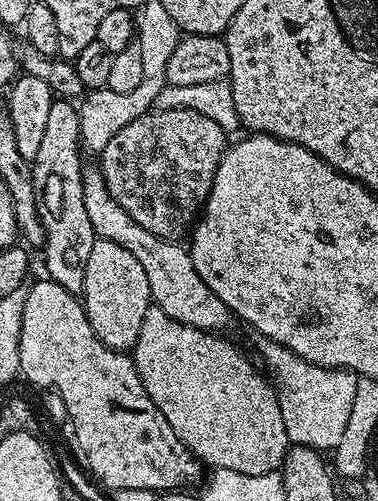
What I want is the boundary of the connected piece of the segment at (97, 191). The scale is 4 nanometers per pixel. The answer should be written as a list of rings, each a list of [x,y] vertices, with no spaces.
[[[97,167],[85,169],[82,177],[84,186],[84,210],[88,210],[88,218],[92,222],[95,237],[100,240],[111,240],[116,246],[124,246],[128,254],[133,254],[136,262],[144,266],[144,274],[148,274],[150,299],[153,307],[164,310],[168,318],[176,318],[176,322],[184,322],[193,328],[215,334],[225,333],[232,321],[232,313],[216,294],[196,274],[196,266],[192,262],[189,251],[181,243],[172,240],[161,240],[156,234],[148,234],[144,226],[140,226],[130,217],[128,210],[108,194],[108,186],[104,182],[101,171]]]

